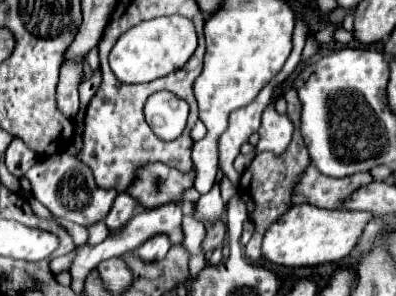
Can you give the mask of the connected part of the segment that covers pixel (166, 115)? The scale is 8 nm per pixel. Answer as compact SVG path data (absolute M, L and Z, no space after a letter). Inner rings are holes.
M157 92L145 104L145 120L159 138L179 138L185 130L189 104L171 92Z

